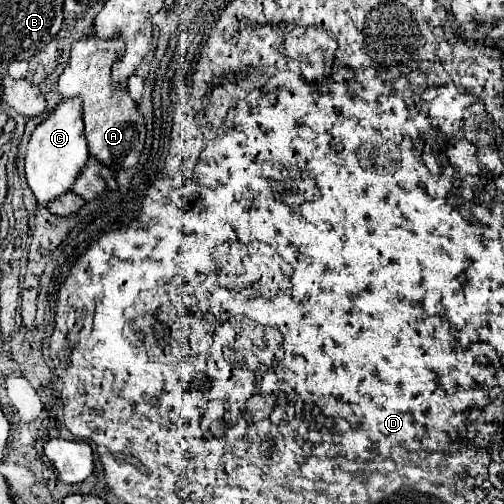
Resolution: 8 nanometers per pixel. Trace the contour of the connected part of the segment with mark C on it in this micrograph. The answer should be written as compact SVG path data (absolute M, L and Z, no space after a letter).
M80 99L60 101L58 107L34 129L26 151L26 181L38 203L46 207L60 195L72 191L72 185L86 167L88 157L90 153L84 137Z

